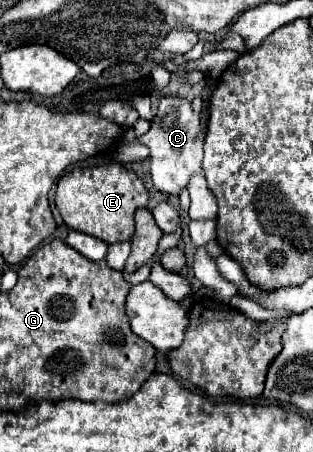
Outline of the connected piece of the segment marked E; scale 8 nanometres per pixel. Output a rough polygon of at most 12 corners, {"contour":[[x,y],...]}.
{"contour":[[117,162],[57,182],[69,228],[107,244],[131,240],[149,194]]}

